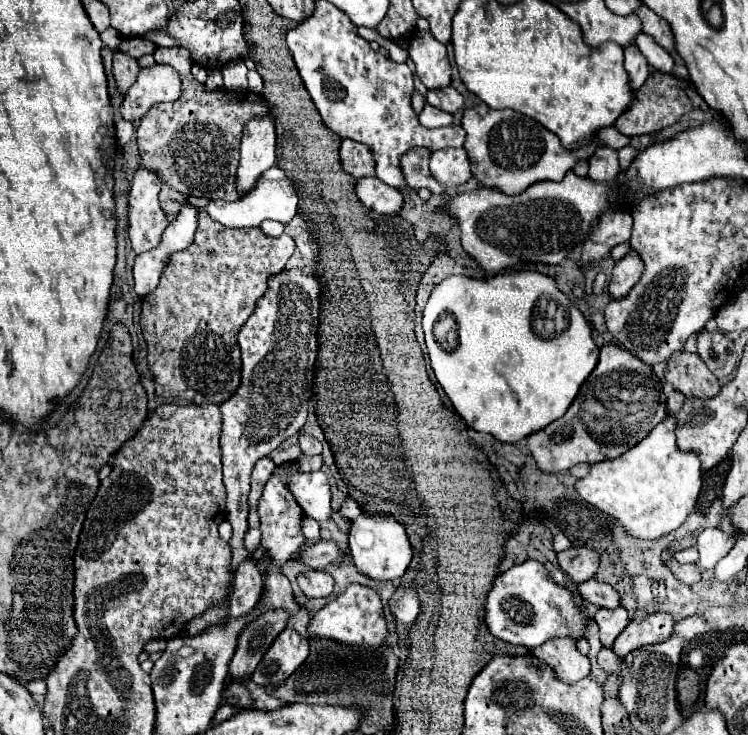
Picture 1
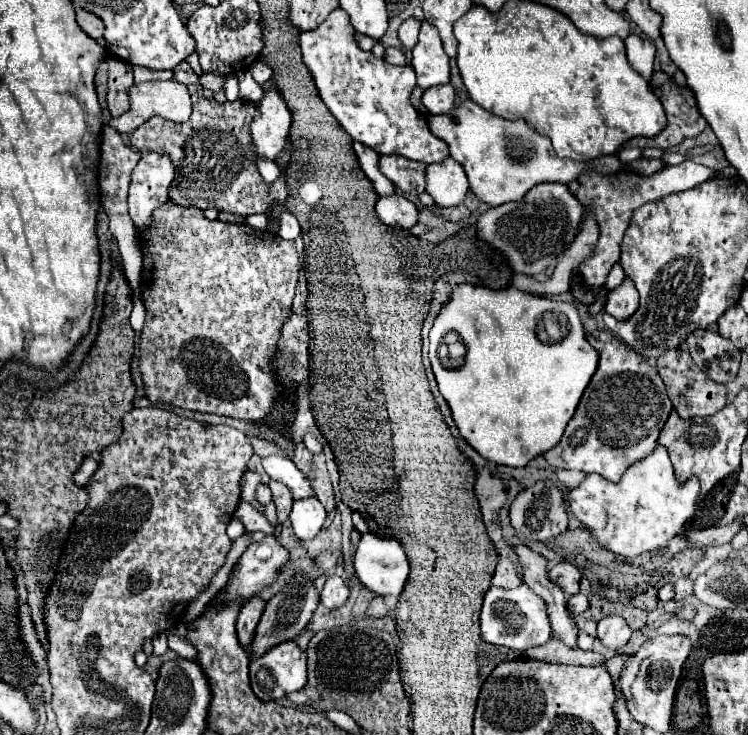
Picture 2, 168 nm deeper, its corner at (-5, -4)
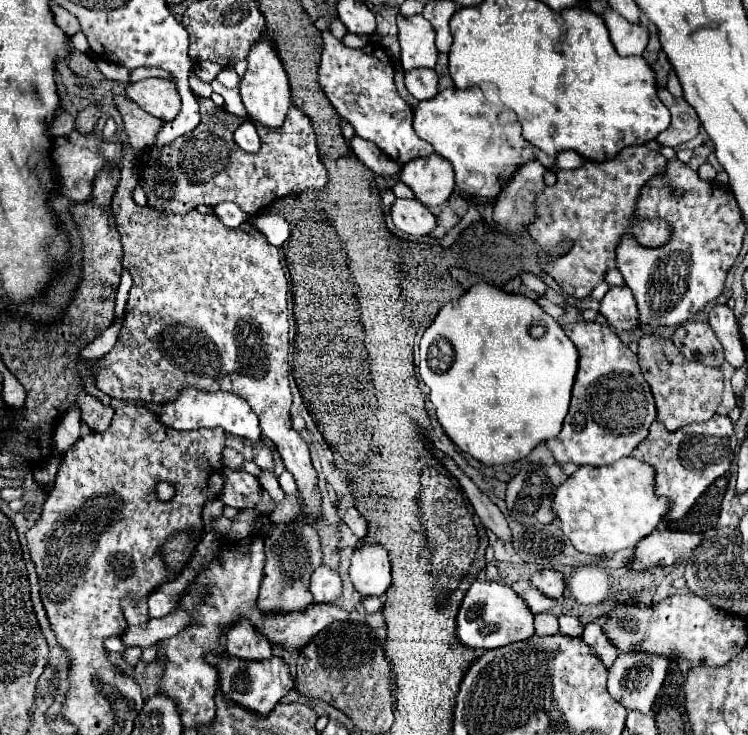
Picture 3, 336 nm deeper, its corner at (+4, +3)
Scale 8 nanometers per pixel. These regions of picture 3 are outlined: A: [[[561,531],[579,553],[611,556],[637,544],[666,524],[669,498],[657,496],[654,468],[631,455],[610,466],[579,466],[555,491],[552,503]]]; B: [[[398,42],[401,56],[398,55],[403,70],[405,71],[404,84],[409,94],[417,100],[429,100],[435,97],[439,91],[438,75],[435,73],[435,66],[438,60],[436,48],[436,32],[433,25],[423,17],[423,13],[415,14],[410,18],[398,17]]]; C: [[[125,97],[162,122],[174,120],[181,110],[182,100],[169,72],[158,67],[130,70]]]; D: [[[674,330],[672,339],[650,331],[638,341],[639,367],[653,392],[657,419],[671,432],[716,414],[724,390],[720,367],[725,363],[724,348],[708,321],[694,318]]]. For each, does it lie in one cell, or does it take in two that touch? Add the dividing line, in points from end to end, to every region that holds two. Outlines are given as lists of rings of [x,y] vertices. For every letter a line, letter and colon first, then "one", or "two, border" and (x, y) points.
A: one
B: two, border (433, 69), (419, 67), (405, 72)
C: two, border (170, 78), (151, 76), (129, 83)
D: two, border (672, 339), (672, 343), (687, 359), (719, 368)

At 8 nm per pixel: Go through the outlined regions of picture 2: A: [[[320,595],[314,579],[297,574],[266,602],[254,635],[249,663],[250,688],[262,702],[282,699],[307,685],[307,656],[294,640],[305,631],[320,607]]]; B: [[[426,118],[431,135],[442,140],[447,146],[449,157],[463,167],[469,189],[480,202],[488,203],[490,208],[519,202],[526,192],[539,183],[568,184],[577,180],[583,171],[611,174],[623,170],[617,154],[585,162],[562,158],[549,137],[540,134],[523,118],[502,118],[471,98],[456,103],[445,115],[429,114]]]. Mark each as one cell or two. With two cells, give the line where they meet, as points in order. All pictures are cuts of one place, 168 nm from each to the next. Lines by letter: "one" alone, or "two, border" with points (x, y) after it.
A: two, border (293, 640), (283, 640), (272, 646), (264, 654), (250, 657)
B: one

